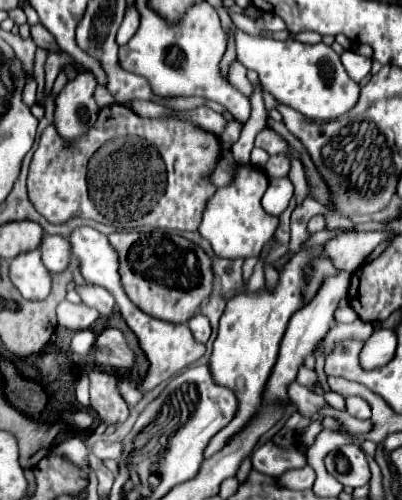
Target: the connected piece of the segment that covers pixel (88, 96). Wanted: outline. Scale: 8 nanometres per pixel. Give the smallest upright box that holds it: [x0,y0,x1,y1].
[55,69,97,139]

